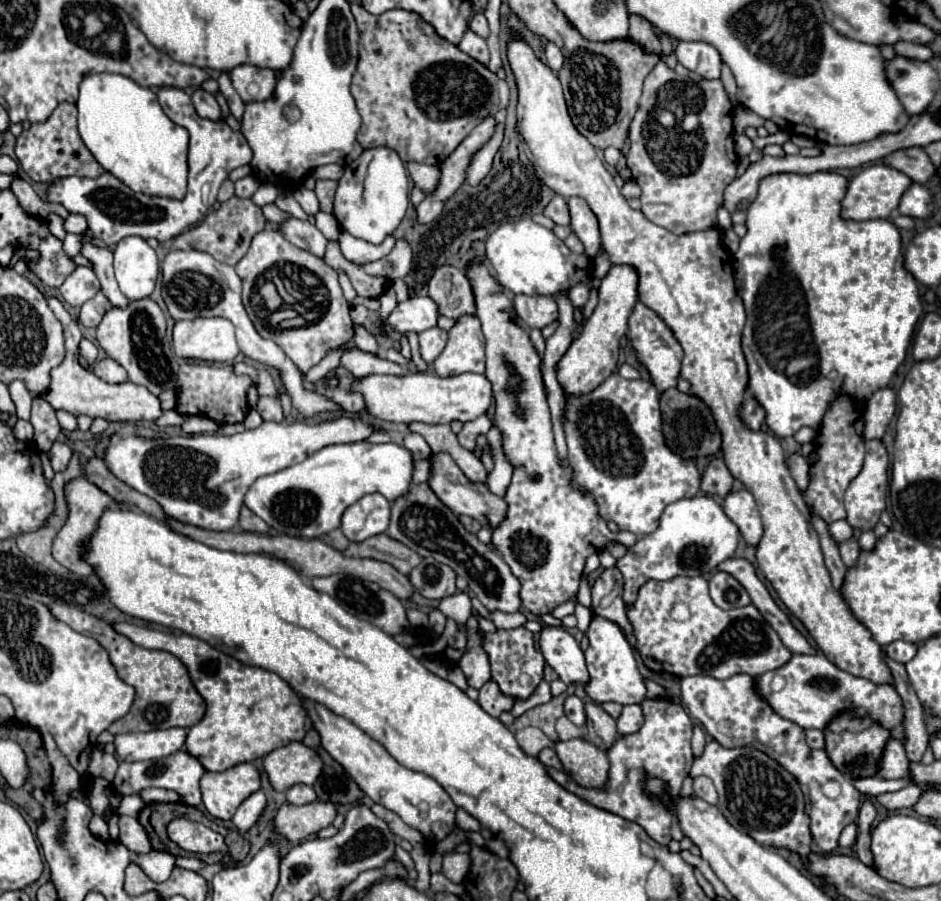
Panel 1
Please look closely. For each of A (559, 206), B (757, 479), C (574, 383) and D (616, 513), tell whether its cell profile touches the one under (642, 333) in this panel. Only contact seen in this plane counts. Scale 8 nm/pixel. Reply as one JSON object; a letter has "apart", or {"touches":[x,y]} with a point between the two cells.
{"A":"apart","B":{"touches":[669,328]},"C":{"touches":[629,317]},"D":{"touches":[654,387]}}

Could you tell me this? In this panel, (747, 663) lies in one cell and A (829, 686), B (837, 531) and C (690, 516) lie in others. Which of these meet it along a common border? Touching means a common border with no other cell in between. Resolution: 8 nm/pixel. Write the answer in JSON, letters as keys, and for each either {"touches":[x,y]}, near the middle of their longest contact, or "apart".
{"A":{"touches":[776,668]},"B":"apart","C":{"touches":[664,580]}}

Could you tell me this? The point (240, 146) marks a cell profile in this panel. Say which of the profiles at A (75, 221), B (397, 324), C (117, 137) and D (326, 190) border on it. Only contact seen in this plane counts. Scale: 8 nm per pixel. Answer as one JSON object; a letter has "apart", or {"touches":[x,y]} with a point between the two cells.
{"A":{"touches":[83,218]},"B":"apart","C":{"touches":[186,160]},"D":"apart"}

